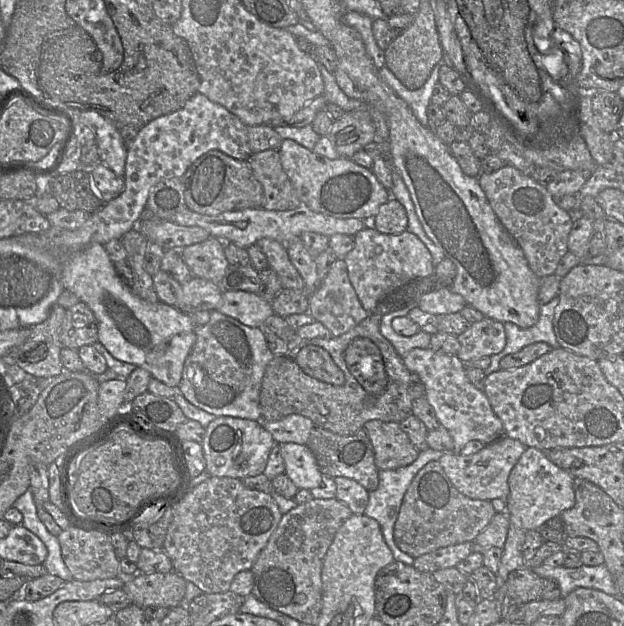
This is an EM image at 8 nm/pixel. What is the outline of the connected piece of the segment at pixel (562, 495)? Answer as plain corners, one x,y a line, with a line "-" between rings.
526,447
508,478
509,495
506,500
506,512
510,523
525,531
538,530
546,521
560,516
563,511
575,505
573,481
574,478
551,462
544,451

